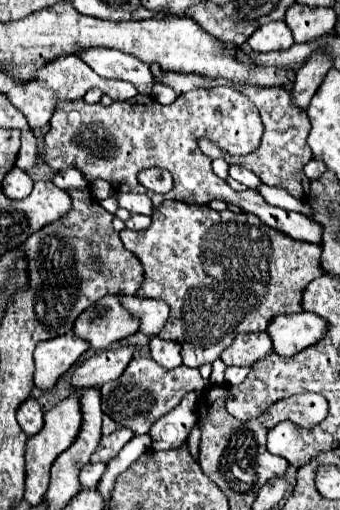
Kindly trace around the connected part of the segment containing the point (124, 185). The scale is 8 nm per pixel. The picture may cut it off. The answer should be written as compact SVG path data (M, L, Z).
M226 85L214 89L194 89L178 95L170 105L160 105L150 95L136 95L130 101L114 101L108 107L100 103L88 105L82 99L76 99L56 105L50 119L50 129L44 135L42 159L54 171L76 167L88 183L94 179L104 179L114 187L114 191L140 191L140 183L136 179L138 171L162 167L172 173L174 187L166 195L146 191L156 207L164 199L178 199L194 205L206 205L220 199L224 203L242 207L246 213L258 215L268 227L282 231L292 239L318 245L322 227L318 227L310 217L268 205L254 189L246 189L242 193L230 189L224 179L214 175L212 159L198 151L198 141L205 136L229 154L246 155L258 148L262 131L264 127L256 107L246 95Z

